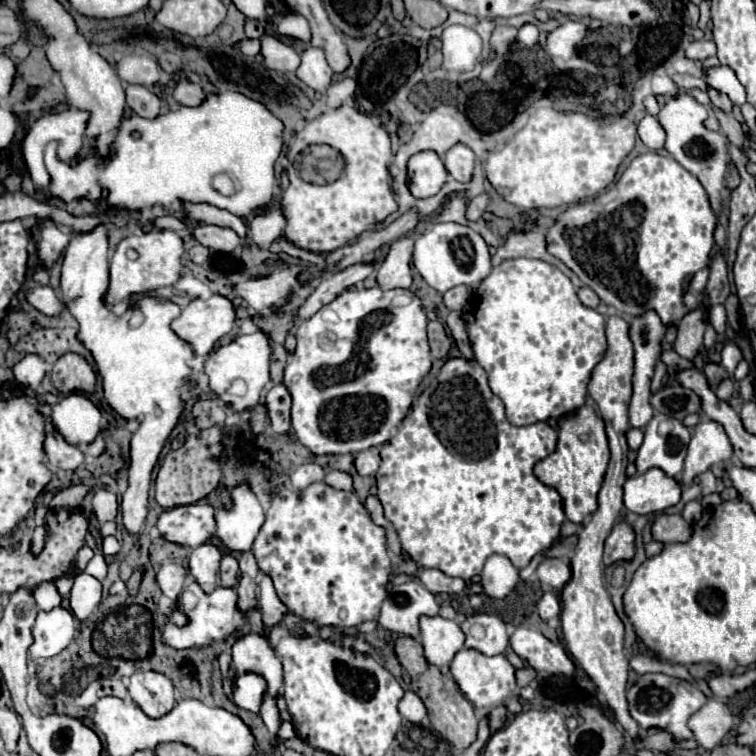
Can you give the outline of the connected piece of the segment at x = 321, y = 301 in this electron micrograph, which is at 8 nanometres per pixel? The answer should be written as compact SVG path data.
M353 264L339 272L325 274L321 278L319 286L313 290L313 294L299 306L299 310L295 314L297 322L309 320L315 312L319 312L325 304L329 304L337 294L355 286L357 282L363 282L371 274L371 270L373 270L373 264Z

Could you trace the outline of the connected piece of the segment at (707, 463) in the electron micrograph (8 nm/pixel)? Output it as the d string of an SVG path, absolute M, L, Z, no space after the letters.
M715 420L701 422L687 448L685 458L685 470L679 476L683 486L693 484L697 474L709 470L713 464L729 464L733 458L733 444L723 432L721 424L715 424Z

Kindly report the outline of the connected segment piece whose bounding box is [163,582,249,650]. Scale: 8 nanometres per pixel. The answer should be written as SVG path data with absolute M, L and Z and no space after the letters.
M191 582L191 586L195 586L195 594L199 596L201 600L201 606L197 606L193 612L187 614L187 624L185 626L177 626L173 620L171 620L171 614L177 610L177 606L173 604L169 614L167 614L167 624L163 628L163 638L165 642L171 646L171 648L177 648L177 650L187 650L187 648L205 648L209 644L215 644L215 642L223 642L225 638L229 638L231 634L239 632L249 620L247 616L243 616L243 612L239 612L237 608L237 590L235 588L225 588L225 586L217 586L211 594L205 594L197 582Z

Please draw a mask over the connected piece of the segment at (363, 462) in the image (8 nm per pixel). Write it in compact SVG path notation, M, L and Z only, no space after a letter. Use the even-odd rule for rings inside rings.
M369 448L369 450L363 450L363 452L357 454L355 468L361 476L371 476L379 470L379 462L381 462L379 448Z

